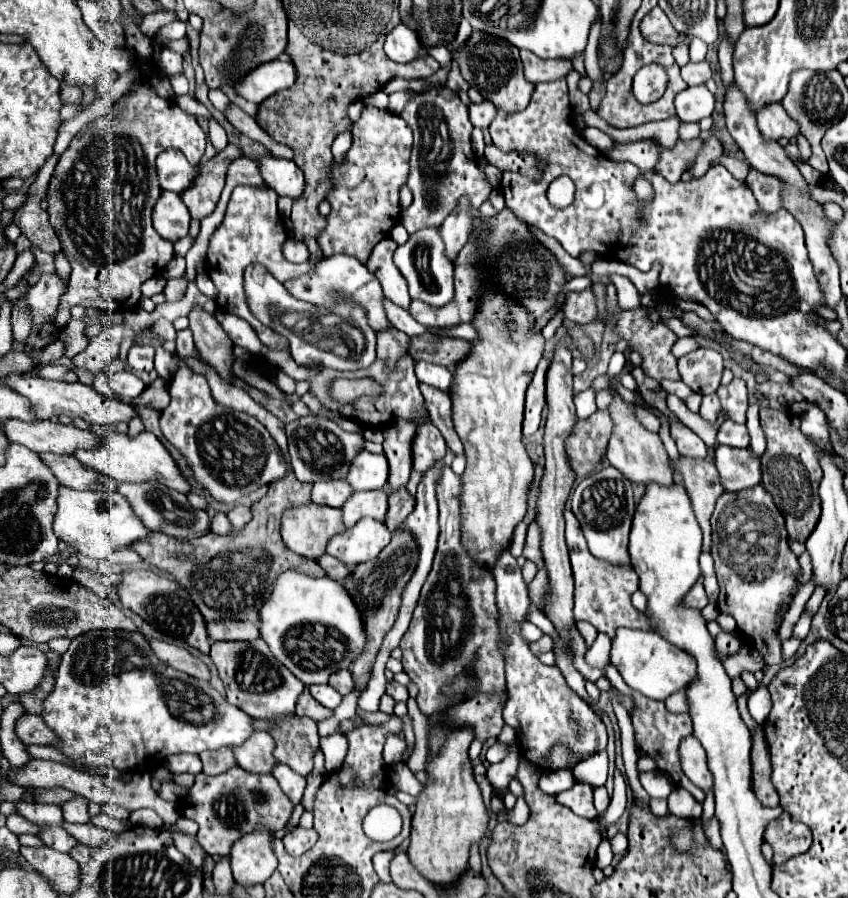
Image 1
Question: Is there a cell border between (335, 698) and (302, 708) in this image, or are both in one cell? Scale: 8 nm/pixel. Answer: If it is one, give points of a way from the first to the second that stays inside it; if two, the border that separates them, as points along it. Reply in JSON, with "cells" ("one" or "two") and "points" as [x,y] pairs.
{"cells":"two","points":[[309,687],[310,694],[320,704],[322,704],[322,706],[325,706],[327,709],[333,711]]}

